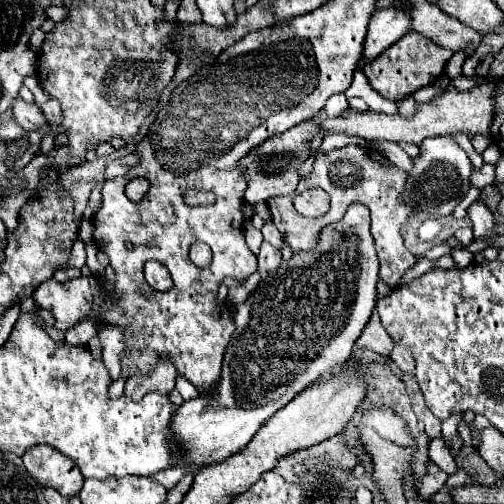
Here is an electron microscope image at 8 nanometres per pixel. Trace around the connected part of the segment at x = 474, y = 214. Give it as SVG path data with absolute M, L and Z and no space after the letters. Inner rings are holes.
M476 201L474 205L470 205L468 219L472 221L472 229L474 229L476 239L484 239L486 235L490 235L494 229L494 223L496 223L494 215L490 213L490 209L482 201Z

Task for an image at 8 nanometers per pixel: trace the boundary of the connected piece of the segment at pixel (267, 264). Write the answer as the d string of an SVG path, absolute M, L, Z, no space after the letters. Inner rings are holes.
M264 241L260 247L260 253L258 253L258 269L266 271L266 273L274 273L274 269L280 267L280 261L282 261L280 249L276 249Z

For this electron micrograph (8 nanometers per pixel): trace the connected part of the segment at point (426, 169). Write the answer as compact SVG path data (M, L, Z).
M456 135L432 137L422 141L420 155L414 159L414 169L408 173L408 187L404 199L414 205L416 213L446 217L466 197L470 189L472 163L462 147L456 143Z

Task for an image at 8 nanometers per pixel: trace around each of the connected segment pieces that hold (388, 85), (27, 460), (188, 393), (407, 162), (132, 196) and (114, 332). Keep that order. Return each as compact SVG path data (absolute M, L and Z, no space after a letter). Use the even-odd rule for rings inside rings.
M410 31L400 41L390 45L384 53L362 63L360 67L374 91L378 91L382 97L386 97L390 101L398 101L398 99L408 97L416 89L430 85L438 75L442 75L444 65L450 57L452 57L450 49L442 49L436 43L432 43L430 39L426 39L424 35Z
M34 445L26 449L22 461L28 473L38 481L38 485L52 487L68 499L80 493L84 483L82 473L68 457L64 457L56 449L48 445Z
M182 375L176 377L176 389L184 397L184 401L190 401L190 399L198 397L198 389L190 381L186 381L186 377L182 377Z
M374 141L378 145L378 151L382 151L394 165L398 165L404 171L412 169L412 159L408 157L406 151L402 151L398 147L398 143L390 143L390 141Z
M138 177L138 179L132 179L128 183L128 199L130 201L142 201L144 193L148 193L150 189L150 181L144 179L144 177Z
M104 325L98 329L98 339L102 343L102 361L108 367L112 379L118 379L122 373L120 353L124 349L124 335L114 325Z

